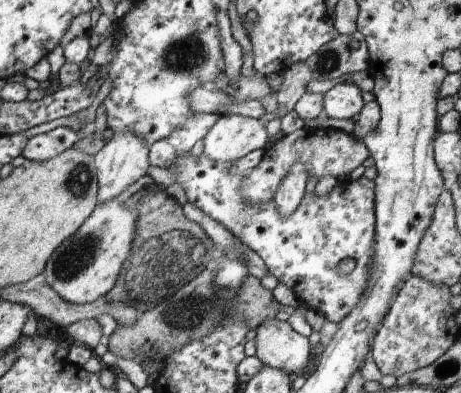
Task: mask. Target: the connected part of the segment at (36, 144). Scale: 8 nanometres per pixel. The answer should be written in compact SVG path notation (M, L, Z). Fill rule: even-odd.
M95 122L88 124L80 131L66 127L58 127L46 134L38 134L26 142L26 148L22 148L22 156L27 160L36 162L48 162L54 156L64 153L81 138L95 133Z

